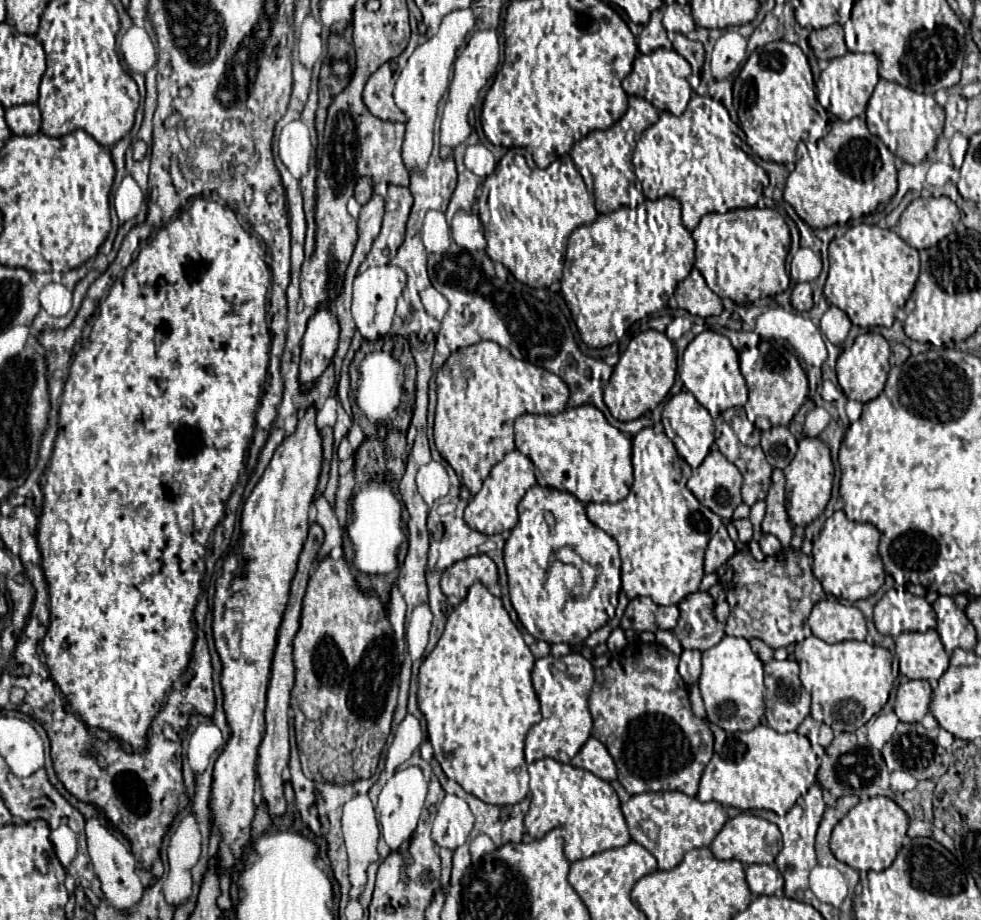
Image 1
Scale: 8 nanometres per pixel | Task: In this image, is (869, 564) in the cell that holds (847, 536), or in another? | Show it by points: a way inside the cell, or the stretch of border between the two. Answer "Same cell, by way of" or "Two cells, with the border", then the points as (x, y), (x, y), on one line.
Same cell, by way of (868, 564)

